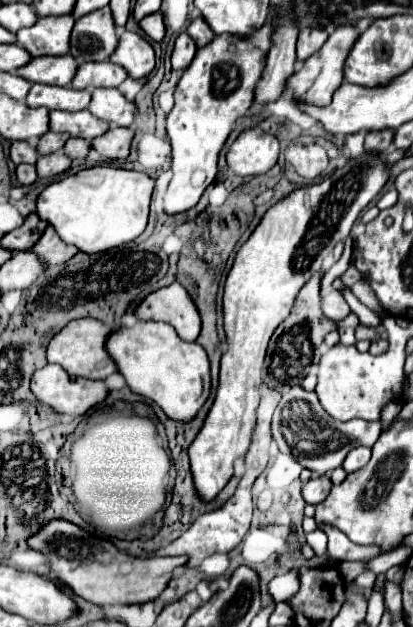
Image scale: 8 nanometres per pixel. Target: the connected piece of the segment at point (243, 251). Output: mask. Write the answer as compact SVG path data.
M361 154L355 164L347 164L345 168L335 170L319 184L303 186L291 192L287 198L271 206L265 216L261 218L259 226L253 230L249 240L239 248L233 268L225 282L225 296L223 296L223 314L225 314L225 334L227 334L227 352L221 358L221 374L219 374L219 388L213 402L213 408L207 414L207 420L197 434L195 442L189 446L189 460L191 472L195 480L195 488L203 500L213 500L223 486L233 476L233 464L237 458L245 456L253 426L255 426L255 410L259 406L259 388L261 388L261 368L267 354L269 338L279 322L289 316L293 308L297 290L323 266L325 256L333 250L333 246L343 240L351 226L355 224L361 210L381 192L389 178L389 170L383 164L385 154Z

